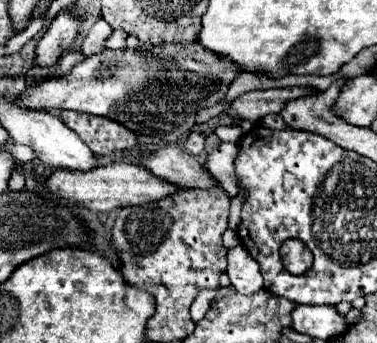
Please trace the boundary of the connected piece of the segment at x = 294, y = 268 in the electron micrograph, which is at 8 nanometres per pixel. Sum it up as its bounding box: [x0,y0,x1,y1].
[280,238,312,274]

